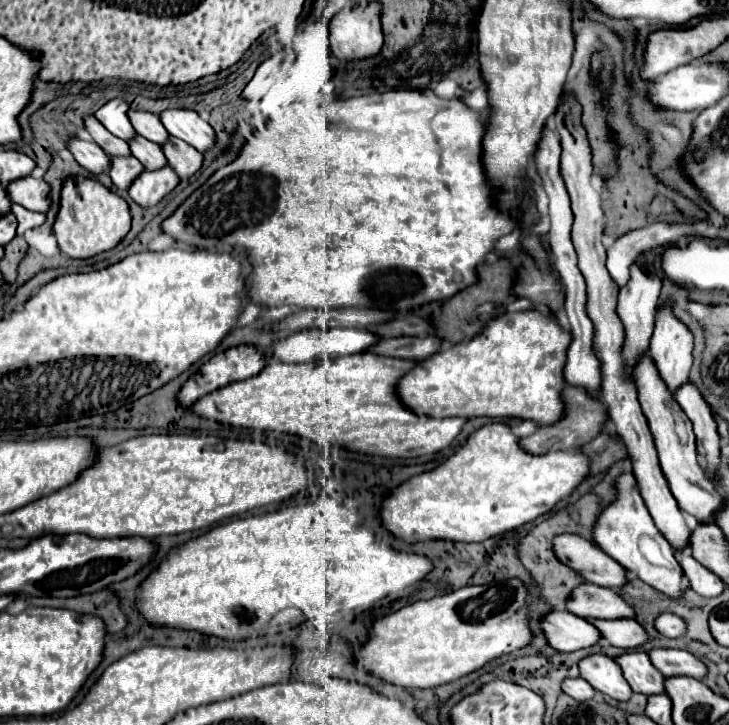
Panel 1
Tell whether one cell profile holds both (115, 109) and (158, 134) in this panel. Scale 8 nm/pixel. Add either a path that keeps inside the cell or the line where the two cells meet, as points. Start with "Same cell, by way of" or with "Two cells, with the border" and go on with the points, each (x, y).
Two cells, with the border (130, 108), (128, 110), (127, 115), (130, 119), (130, 122), (132, 123), (132, 126), (136, 129), (137, 135)

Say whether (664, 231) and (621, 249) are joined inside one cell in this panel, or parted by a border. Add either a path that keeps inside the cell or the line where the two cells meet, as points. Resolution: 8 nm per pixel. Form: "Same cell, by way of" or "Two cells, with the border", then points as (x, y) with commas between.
Same cell, by way of (641, 235)

